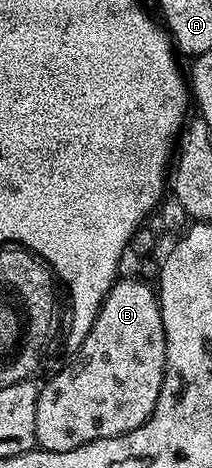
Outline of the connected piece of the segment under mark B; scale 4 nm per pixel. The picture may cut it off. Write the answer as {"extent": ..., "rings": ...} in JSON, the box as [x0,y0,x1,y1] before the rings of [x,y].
{"extent":[35,278,165,452],"rings":[[[121,278],[114,284],[113,289],[105,295],[103,306],[95,318],[89,332],[80,337],[75,351],[69,357],[69,362],[64,364],[58,372],[52,373],[49,381],[40,385],[37,393],[37,409],[35,410],[35,434],[37,435],[37,448],[42,452],[62,452],[63,450],[75,450],[87,442],[95,442],[99,438],[115,438],[119,434],[127,434],[143,422],[155,410],[155,402],[159,398],[159,390],[163,386],[163,374],[165,373],[165,331],[163,330],[163,318],[161,317],[161,301],[152,283],[136,278]]]}

